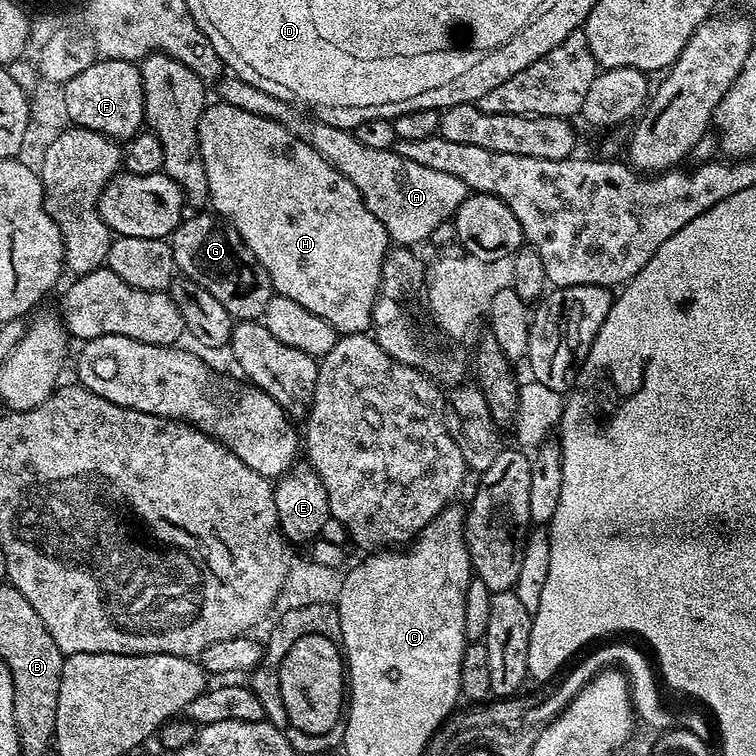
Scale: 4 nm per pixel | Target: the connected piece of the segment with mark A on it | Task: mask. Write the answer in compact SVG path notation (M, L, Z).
M231 74L221 75L215 81L214 88L221 101L230 106L238 106L238 110L250 110L250 114L266 116L277 120L290 129L298 139L306 142L322 158L333 164L343 176L350 178L366 206L382 222L388 231L389 241L400 246L417 246L427 241L440 224L451 221L455 217L458 206L470 194L470 189L454 174L442 174L442 170L429 170L426 166L418 166L418 162L410 162L410 158L402 158L392 148L374 150L370 146L362 146L358 138L347 128L335 128L332 124L313 118L303 111L295 112L289 101L273 94L264 88L250 86L244 80Z

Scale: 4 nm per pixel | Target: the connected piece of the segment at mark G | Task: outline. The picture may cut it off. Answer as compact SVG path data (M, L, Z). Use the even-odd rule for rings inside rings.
M215 214L207 215L189 215L181 219L180 225L171 234L170 243L179 275L188 276L184 278L210 290L210 294L226 306L233 321L260 320L266 310L266 302L270 302L274 295L266 270L231 224Z

